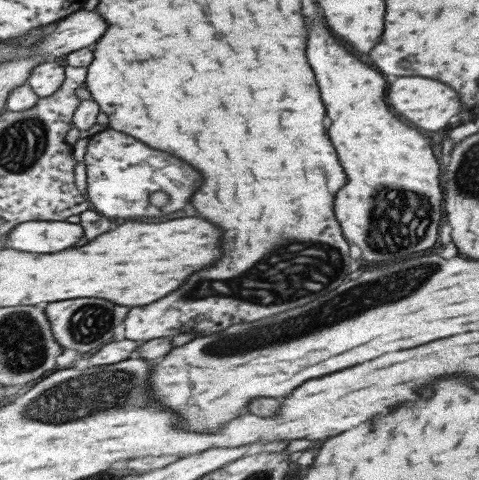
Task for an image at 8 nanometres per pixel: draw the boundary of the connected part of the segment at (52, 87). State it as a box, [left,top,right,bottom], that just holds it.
[26,60,66,98]

